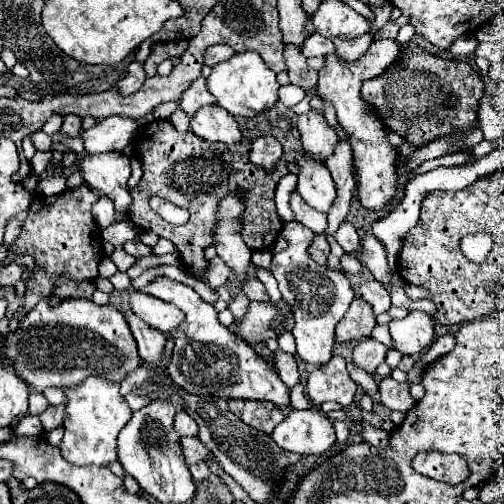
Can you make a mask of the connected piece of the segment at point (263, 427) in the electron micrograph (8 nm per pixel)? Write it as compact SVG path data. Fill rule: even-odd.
M231 399L229 409L249 427L263 431L263 433L273 433L273 429L285 419L285 411L279 409L273 403L265 401L249 401L249 399Z

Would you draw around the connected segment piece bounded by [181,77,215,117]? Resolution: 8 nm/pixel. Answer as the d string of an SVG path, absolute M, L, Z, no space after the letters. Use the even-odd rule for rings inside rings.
M205 77L195 79L195 81L183 91L183 95L181 95L181 107L183 107L183 111L185 111L189 117L193 117L199 107L205 107L205 105L213 105L213 103L215 103L213 95L211 95L209 89L205 87L205 81L207 81Z

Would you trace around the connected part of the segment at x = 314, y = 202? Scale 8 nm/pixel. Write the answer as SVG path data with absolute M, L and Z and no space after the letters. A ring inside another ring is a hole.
M301 155L297 159L299 165L299 181L297 181L297 191L305 199L307 205L321 213L329 213L333 207L333 201L337 197L337 187L325 169L325 163L313 161L309 155Z

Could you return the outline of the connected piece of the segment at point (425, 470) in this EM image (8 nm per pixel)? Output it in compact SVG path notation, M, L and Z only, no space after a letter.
M429 451L429 453L419 453L413 459L413 469L419 473L443 481L443 483L461 483L467 479L467 463L465 457L453 455L453 453L439 453L439 451Z

